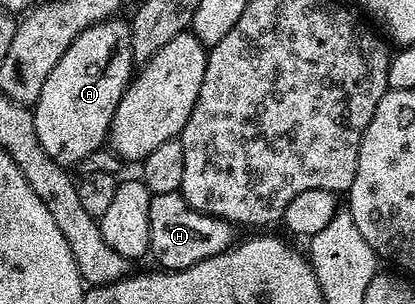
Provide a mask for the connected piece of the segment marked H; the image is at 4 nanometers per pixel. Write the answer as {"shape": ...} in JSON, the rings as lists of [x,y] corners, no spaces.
{"shape":[[[180,192],[152,195],[149,200],[149,223],[149,248],[152,257],[157,257],[157,262],[161,265],[158,267],[162,271],[186,270],[199,264],[199,260],[219,256],[235,242],[235,227],[232,222],[224,222],[222,218],[191,208]]]}

